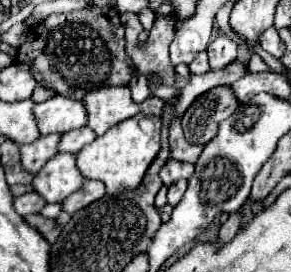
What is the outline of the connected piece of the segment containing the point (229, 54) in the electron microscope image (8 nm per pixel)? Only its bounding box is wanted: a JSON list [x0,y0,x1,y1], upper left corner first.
[207,35,237,69]

